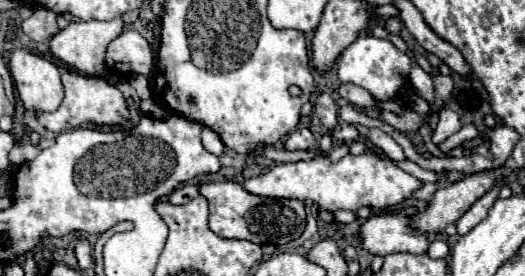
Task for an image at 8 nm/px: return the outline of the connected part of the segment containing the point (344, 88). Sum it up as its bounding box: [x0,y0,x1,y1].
[339,85,379,109]

